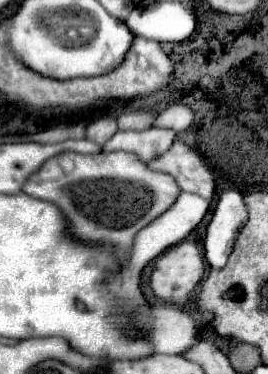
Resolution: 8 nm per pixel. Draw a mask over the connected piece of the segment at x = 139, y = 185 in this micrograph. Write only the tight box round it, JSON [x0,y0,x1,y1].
[24,152,182,260]

